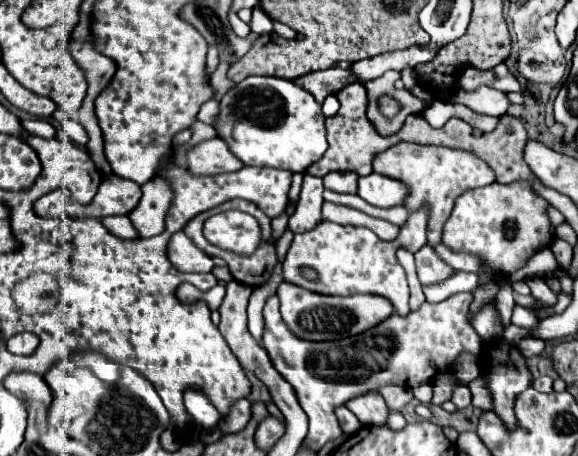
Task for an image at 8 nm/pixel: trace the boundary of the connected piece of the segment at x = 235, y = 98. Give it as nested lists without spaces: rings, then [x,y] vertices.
[[[249,76],[223,96],[219,108],[219,138],[223,138],[235,156],[247,166],[305,172],[327,150],[321,104],[317,104],[307,90],[299,88],[291,80]]]

